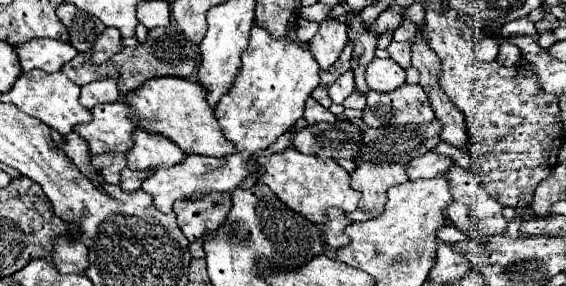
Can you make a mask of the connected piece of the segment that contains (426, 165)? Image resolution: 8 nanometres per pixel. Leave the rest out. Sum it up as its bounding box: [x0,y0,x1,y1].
[405,152,453,180]

